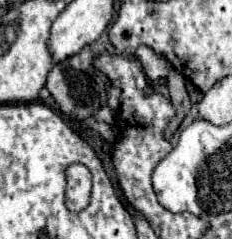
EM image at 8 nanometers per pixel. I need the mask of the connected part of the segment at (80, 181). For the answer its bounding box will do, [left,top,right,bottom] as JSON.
[67,163,91,211]

